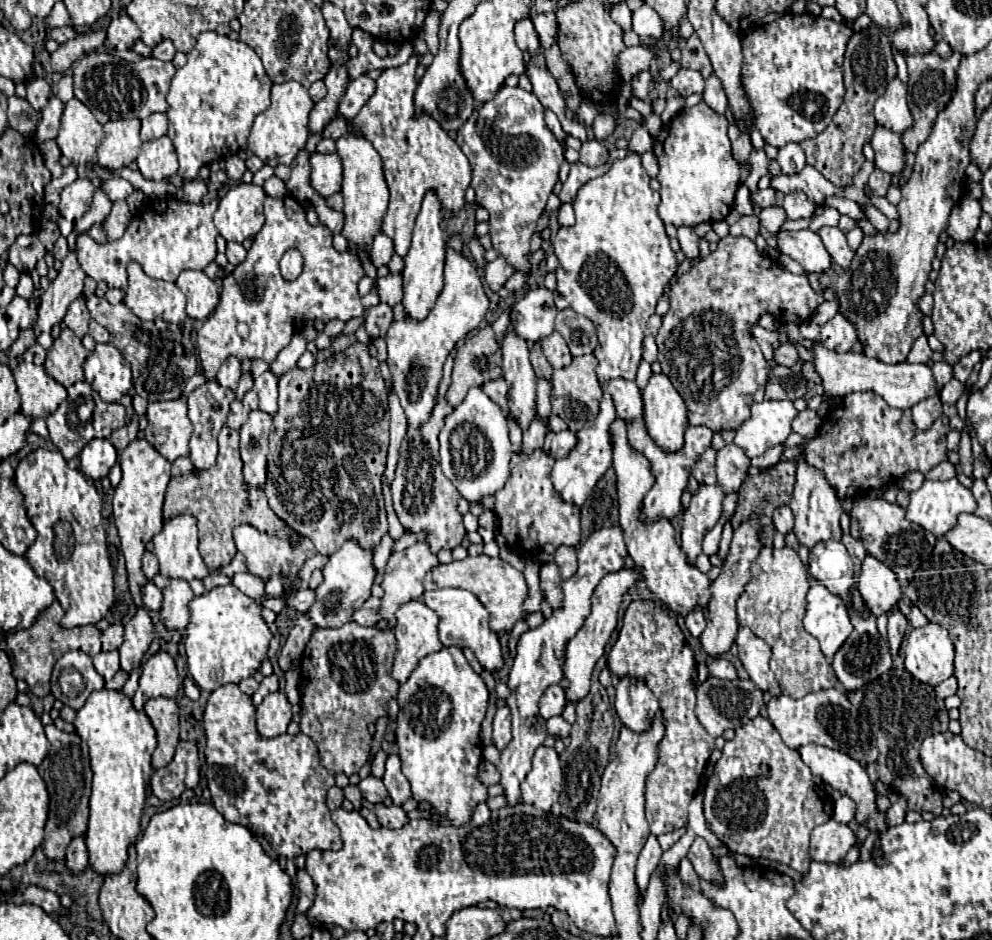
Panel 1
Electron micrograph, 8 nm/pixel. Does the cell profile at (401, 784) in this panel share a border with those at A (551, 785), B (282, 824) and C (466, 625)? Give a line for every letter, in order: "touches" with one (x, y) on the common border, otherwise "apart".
A: apart
B: apart
C: apart

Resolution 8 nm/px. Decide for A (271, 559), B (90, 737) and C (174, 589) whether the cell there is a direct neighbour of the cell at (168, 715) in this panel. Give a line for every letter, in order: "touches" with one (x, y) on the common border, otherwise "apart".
A: apart
B: touches (156, 738)
C: apart

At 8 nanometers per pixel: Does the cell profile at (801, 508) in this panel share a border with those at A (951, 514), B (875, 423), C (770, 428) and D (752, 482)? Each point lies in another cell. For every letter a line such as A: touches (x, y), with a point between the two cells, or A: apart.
A: apart
B: touches (823, 475)
C: apart
D: touches (793, 484)

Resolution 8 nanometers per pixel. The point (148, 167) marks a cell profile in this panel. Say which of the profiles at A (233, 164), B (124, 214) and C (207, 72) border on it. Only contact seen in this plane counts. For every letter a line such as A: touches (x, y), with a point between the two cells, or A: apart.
A: apart
B: apart
C: touches (175, 152)

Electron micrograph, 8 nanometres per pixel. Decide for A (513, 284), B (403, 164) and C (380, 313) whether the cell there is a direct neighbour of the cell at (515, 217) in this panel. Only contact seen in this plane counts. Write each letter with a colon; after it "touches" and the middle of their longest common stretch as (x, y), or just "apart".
A: touches (522, 273)
B: touches (467, 159)
C: apart

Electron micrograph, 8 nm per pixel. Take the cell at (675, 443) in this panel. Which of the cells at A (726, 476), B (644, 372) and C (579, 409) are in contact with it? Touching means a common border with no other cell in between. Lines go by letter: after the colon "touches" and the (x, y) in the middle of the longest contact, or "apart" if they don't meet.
A: apart
B: touches (646, 383)
C: apart

